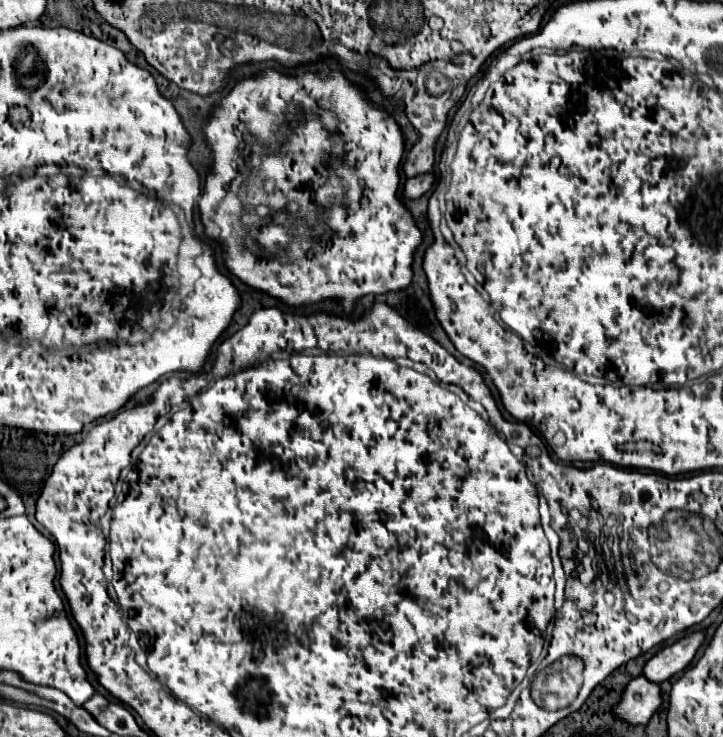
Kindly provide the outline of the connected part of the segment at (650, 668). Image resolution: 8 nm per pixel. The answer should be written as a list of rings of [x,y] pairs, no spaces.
[[[700,631],[690,633],[686,637],[682,637],[680,641],[664,647],[662,651],[658,651],[642,669],[642,675],[650,681],[656,681],[658,685],[666,679],[670,679],[672,675],[684,671],[690,661],[694,659],[696,651],[700,649],[704,641],[704,635]]]

